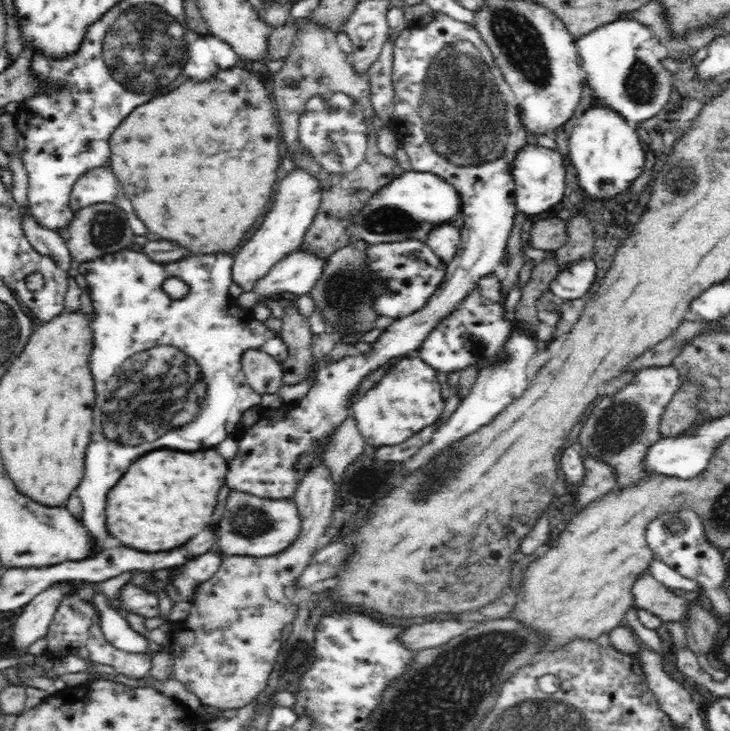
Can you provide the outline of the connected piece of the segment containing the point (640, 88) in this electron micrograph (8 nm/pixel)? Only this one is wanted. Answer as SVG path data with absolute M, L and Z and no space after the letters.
M619 19L579 36L575 39L575 49L586 72L585 82L592 88L596 102L618 113L632 126L656 116L669 104L674 89L673 75L662 64L669 50L658 41L650 26L633 19Z

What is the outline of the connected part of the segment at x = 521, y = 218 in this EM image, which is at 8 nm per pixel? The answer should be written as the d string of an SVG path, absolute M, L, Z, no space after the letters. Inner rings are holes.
M517 213L515 217L514 228L508 236L506 242L506 252L508 253L508 262L501 263L493 272L500 279L501 295L506 297L508 292L514 288L519 281L519 273L525 264L521 253L521 234L523 223L526 220L524 213Z

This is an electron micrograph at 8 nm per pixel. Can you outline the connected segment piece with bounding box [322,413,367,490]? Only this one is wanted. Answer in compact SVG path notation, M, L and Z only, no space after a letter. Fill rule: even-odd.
M352 413L348 414L342 426L330 437L322 455L325 465L330 467L338 490L345 470L350 464L354 464L358 457L363 456L366 446L367 442L358 429L357 420Z

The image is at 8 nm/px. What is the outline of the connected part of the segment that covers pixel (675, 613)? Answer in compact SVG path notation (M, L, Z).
M642 574L633 585L634 607L640 607L660 617L660 620L682 623L695 602L691 597L678 596L671 588L660 584L649 574Z

